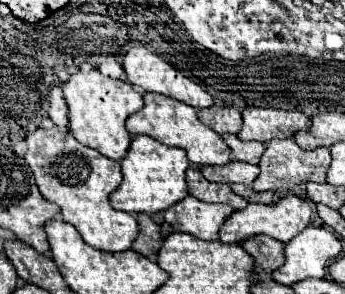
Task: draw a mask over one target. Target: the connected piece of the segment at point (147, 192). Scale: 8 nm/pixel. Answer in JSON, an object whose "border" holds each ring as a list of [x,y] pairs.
{"border":[[[140,135],[132,139],[126,157],[120,161],[120,167],[124,179],[120,183],[120,189],[112,191],[110,195],[110,203],[118,211],[156,213],[168,209],[170,205],[188,195],[184,179],[184,173],[188,169],[188,157],[184,149],[168,147],[148,135]]]}

